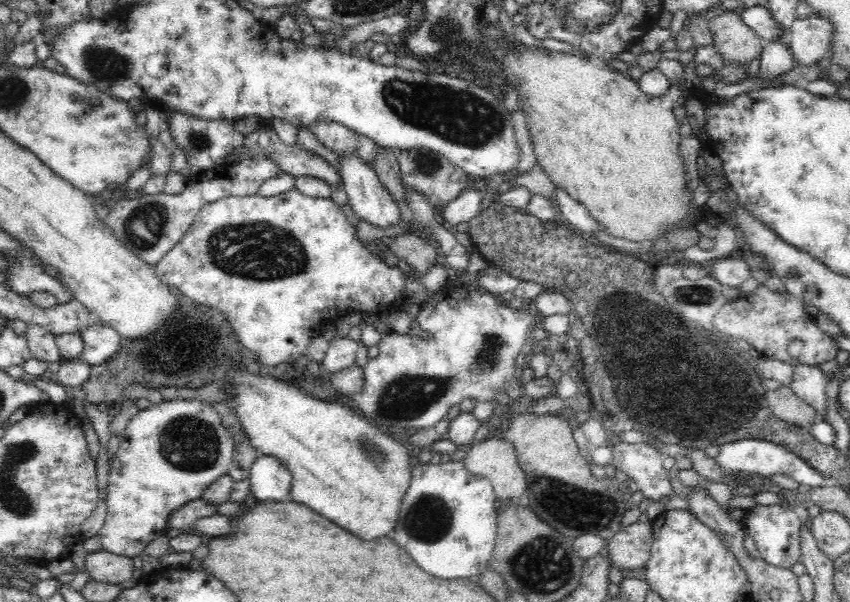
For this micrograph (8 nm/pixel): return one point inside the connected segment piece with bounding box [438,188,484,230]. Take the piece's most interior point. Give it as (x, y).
(463, 208)

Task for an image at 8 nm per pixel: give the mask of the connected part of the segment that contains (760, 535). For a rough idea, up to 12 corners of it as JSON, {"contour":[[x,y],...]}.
{"contour":[[780,504],[750,508],[745,533],[759,558],[801,561],[804,518]]}

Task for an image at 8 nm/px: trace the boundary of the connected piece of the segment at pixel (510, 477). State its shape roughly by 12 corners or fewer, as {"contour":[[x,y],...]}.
{"contour":[[500,429],[472,445],[465,465],[496,500],[519,506],[524,473]]}

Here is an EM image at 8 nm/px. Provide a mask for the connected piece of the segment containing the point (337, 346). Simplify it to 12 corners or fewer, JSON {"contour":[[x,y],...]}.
{"contour":[[332,339],[321,364],[329,378],[355,366],[359,341]]}

